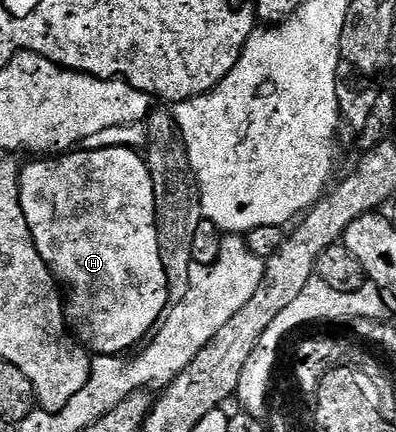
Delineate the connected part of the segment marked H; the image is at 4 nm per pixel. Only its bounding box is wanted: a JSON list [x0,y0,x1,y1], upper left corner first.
[20,147,170,355]

